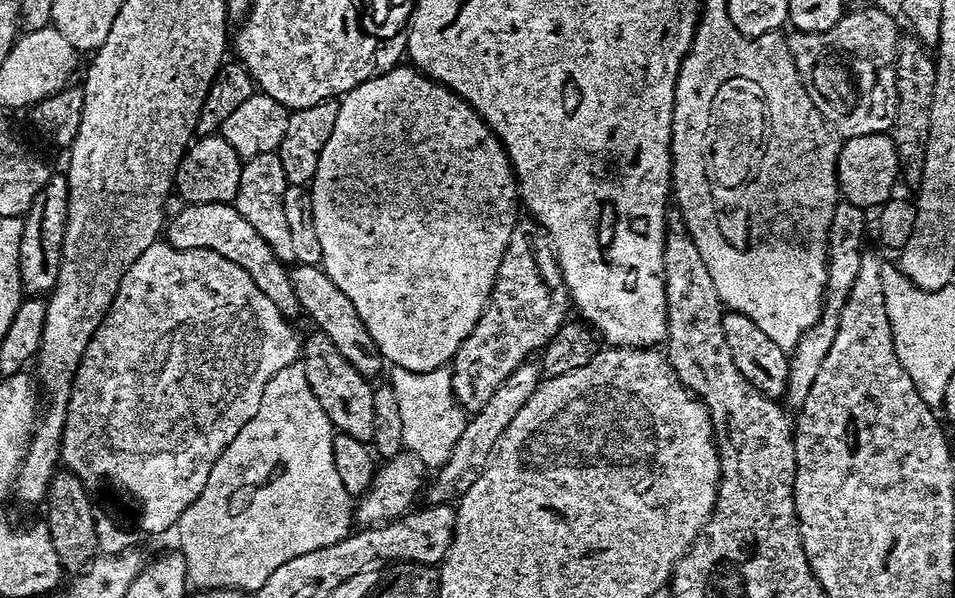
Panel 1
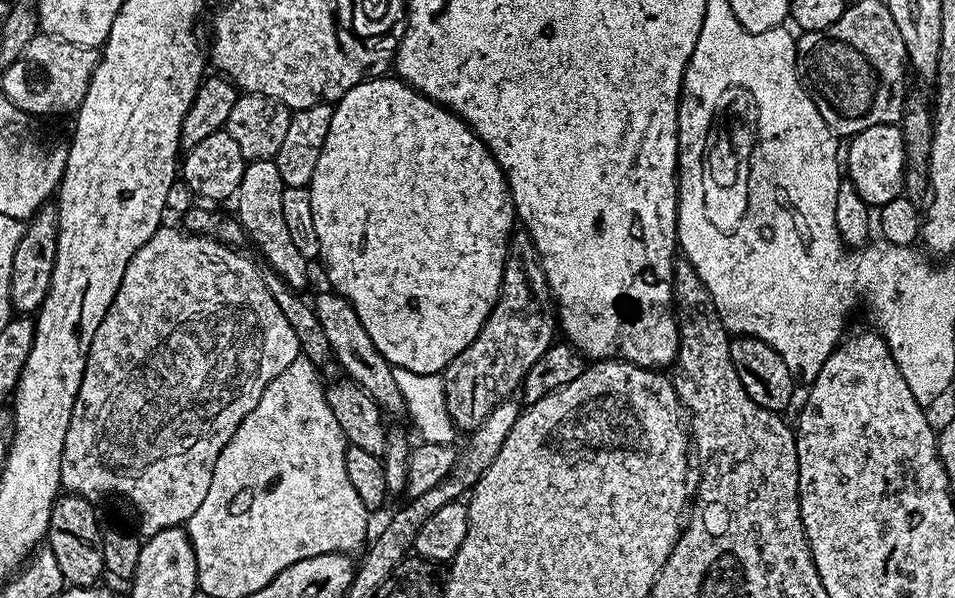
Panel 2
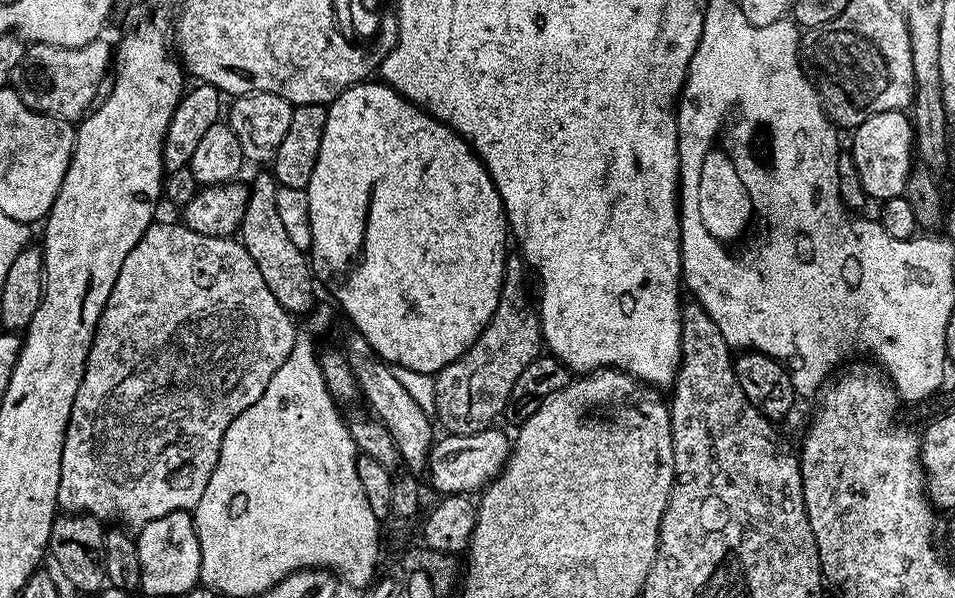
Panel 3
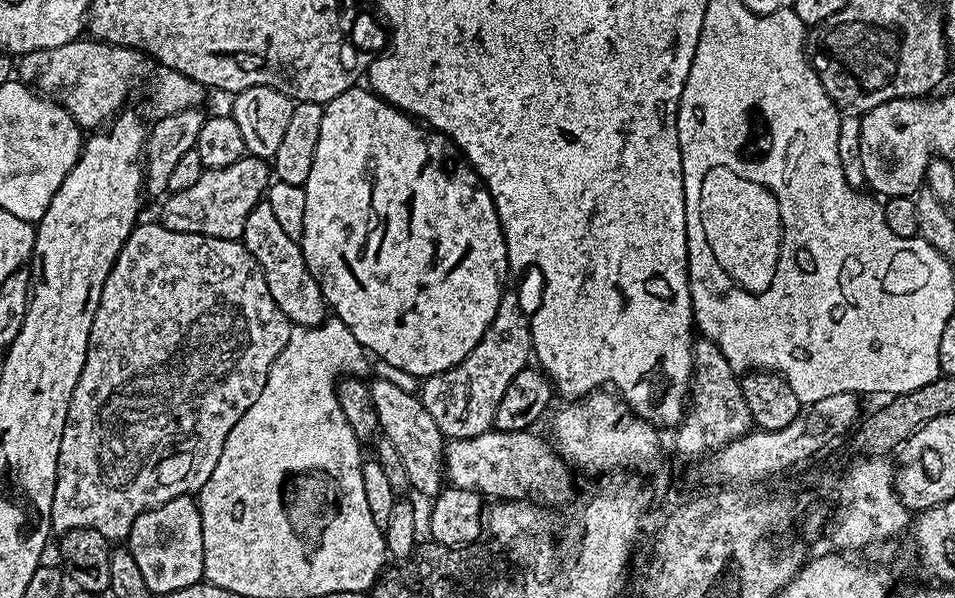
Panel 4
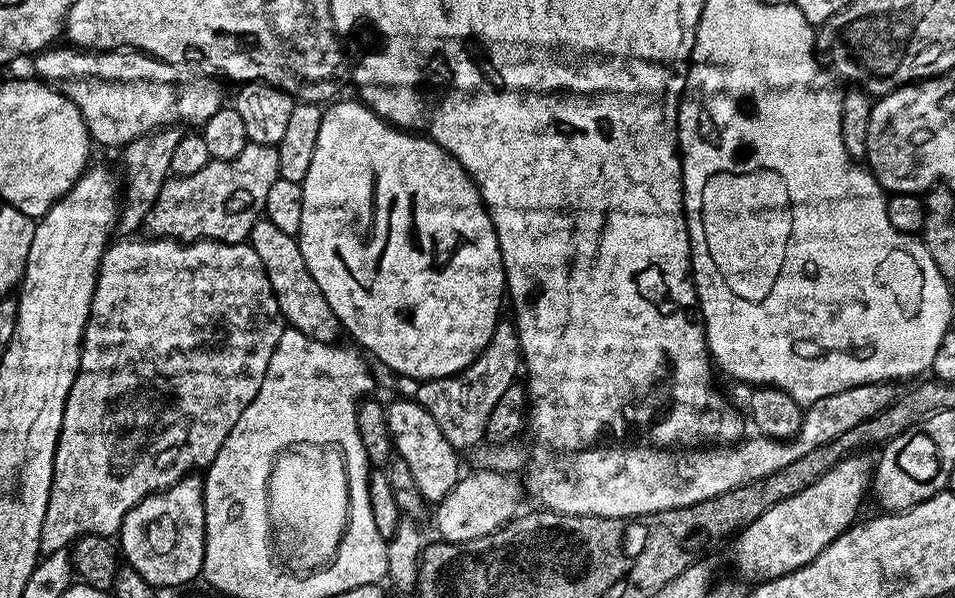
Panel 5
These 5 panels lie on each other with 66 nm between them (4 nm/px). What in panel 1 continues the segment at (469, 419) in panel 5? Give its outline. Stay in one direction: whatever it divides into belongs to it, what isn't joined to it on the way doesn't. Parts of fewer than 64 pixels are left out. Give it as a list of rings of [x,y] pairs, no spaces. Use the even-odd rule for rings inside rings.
[[[517,219],[482,318],[478,318],[474,330],[470,330],[450,361],[454,398],[465,413],[482,410],[494,390],[498,390],[518,366],[535,357],[552,341],[569,319],[568,312],[570,316],[570,297],[552,251],[552,240],[537,220]]]

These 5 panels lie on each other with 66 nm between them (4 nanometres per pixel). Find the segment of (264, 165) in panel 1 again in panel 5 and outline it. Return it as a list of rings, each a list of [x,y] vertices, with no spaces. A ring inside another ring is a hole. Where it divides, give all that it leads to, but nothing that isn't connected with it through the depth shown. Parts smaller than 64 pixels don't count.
[[[261,218],[252,228],[250,243],[258,258],[262,258],[266,278],[270,278],[270,286],[274,290],[274,298],[278,298],[285,325],[296,328],[315,340],[333,343],[339,337],[336,335],[341,335],[342,332],[340,319],[334,310],[330,310],[330,302],[326,302],[326,294],[322,294],[318,282],[314,282],[314,277],[306,266],[306,258],[302,258],[299,239],[290,234],[282,234],[274,222]]]

